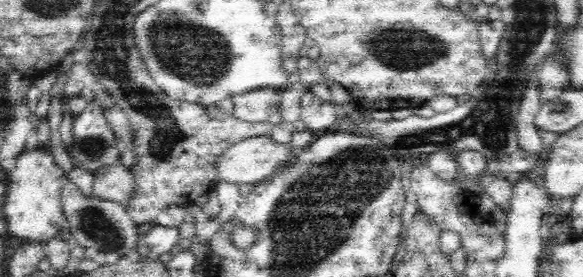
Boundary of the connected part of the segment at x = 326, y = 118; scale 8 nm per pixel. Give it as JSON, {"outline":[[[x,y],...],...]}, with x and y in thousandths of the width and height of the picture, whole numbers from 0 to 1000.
{"outline":[[[525,325],[516,361],[516,412],[513,433],[525,451],[525,466],[547,487],[549,477],[566,473],[566,455],[576,440],[575,379],[556,368],[535,329]]]}

